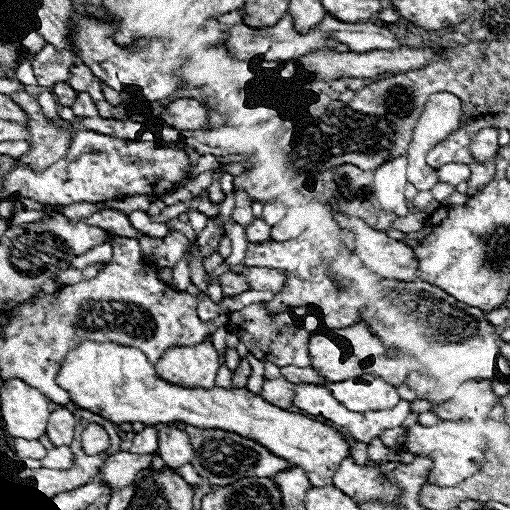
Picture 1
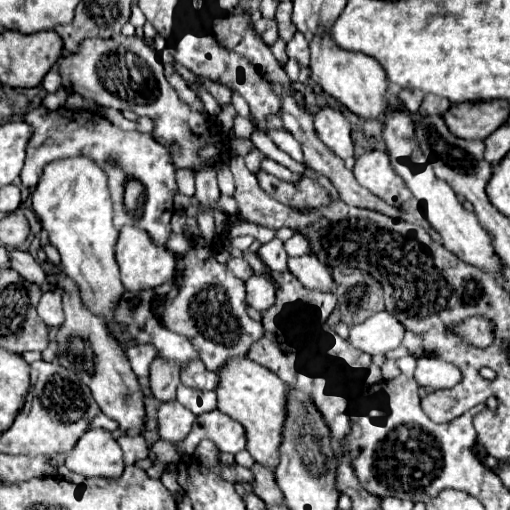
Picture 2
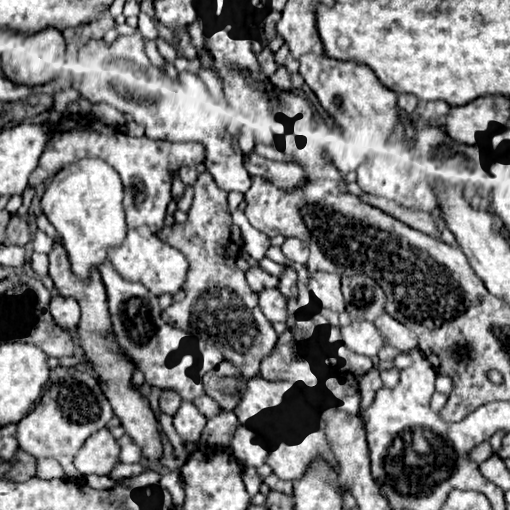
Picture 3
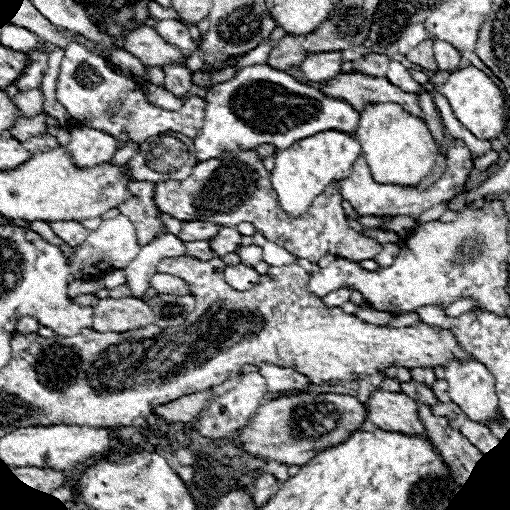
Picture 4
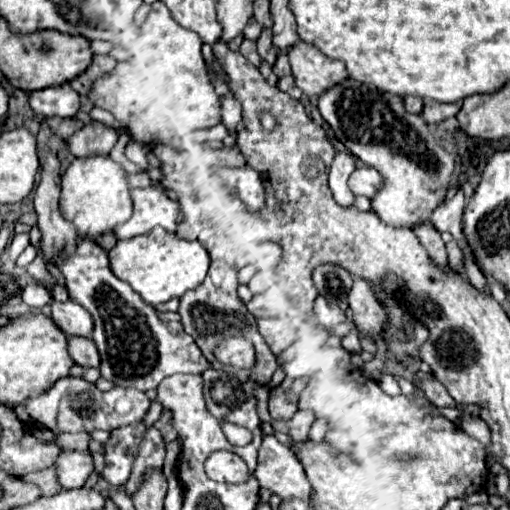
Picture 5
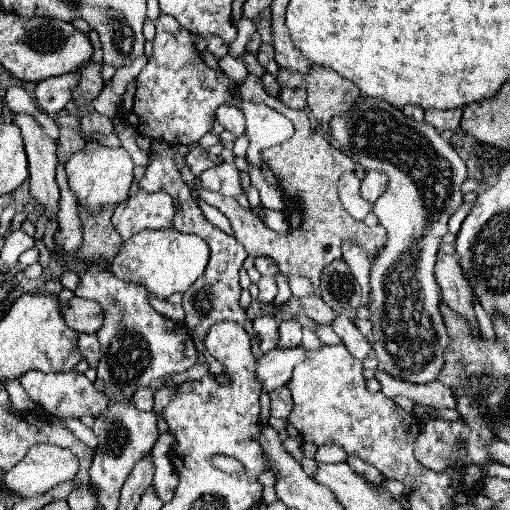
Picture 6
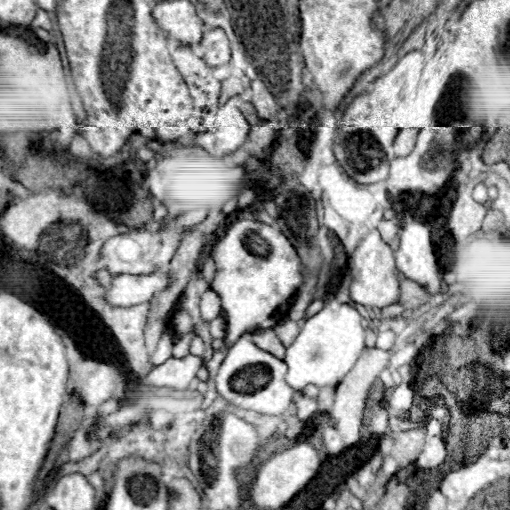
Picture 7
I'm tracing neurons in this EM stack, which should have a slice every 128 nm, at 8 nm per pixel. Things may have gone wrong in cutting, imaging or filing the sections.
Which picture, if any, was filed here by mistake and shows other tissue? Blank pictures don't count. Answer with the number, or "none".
7

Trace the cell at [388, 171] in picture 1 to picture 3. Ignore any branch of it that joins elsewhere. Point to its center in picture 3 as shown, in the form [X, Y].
[364, 339]

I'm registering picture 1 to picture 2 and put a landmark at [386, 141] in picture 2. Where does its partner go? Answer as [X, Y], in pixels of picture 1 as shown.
[237, 79]

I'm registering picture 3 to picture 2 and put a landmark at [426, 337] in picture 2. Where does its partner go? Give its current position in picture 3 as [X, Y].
[432, 339]

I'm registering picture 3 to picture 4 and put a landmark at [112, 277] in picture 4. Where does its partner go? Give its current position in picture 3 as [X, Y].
[360, 362]

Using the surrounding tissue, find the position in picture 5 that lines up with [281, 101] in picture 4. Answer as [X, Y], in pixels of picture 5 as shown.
[117, 328]

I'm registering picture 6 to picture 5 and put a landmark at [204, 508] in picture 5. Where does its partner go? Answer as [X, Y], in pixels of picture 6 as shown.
[200, 501]

